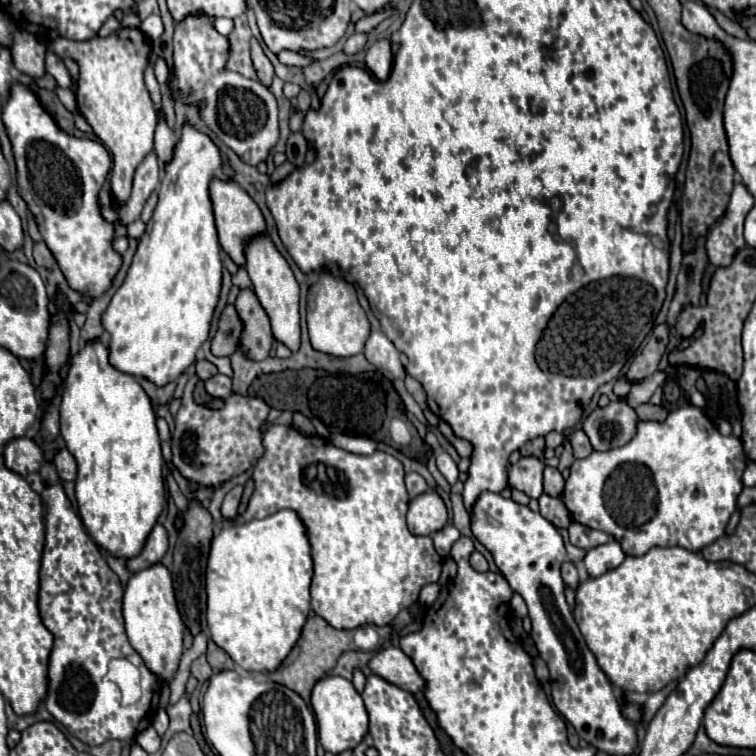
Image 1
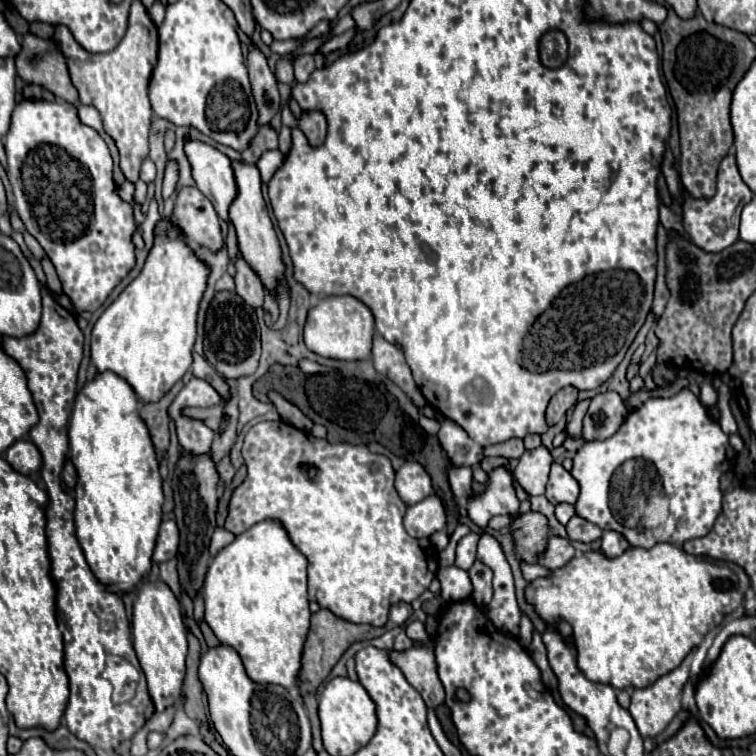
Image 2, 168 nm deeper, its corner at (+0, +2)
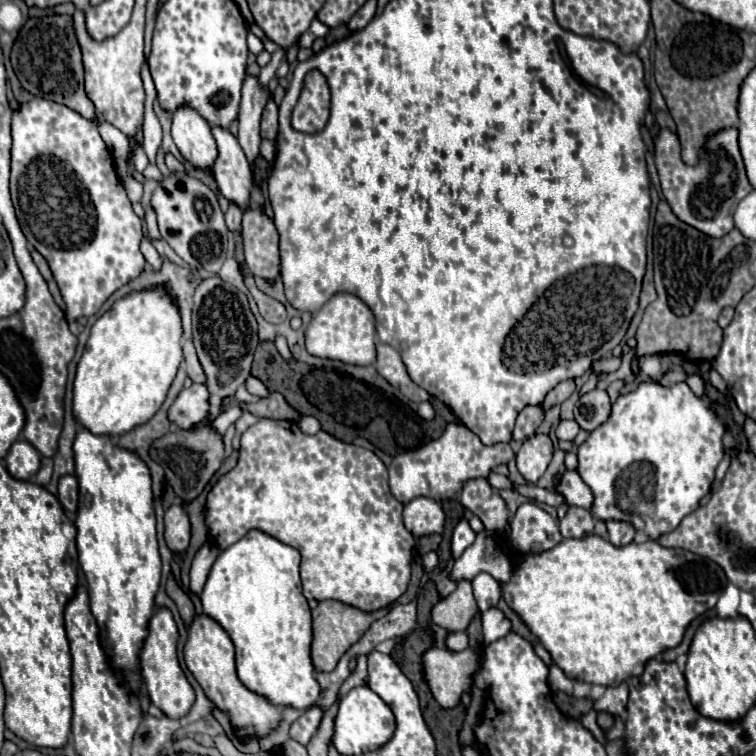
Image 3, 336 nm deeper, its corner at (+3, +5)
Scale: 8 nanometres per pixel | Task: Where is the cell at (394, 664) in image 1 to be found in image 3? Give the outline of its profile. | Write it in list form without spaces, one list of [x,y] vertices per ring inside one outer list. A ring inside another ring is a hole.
[[[430,648],[424,654],[426,682],[442,708],[454,708],[464,694],[470,694],[478,666],[480,652],[474,648],[462,652]]]

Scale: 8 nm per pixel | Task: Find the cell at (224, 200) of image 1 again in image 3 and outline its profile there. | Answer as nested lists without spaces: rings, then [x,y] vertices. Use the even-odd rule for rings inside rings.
[[[182,104],[176,112],[172,112],[172,138],[182,156],[194,168],[212,168],[218,156],[216,142],[210,132],[210,124],[194,108]]]

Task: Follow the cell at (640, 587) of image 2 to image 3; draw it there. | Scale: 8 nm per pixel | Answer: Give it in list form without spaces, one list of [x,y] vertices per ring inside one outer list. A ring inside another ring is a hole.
[[[590,534],[590,536],[584,536],[584,538],[568,538],[568,540],[562,540],[560,544],[556,544],[556,548],[550,548],[550,550],[544,550],[540,554],[516,554],[512,556],[512,564],[514,564],[514,570],[512,570],[512,576],[510,576],[510,582],[506,584],[500,584],[502,588],[502,596],[506,600],[506,604],[520,616],[520,620],[528,626],[528,630],[540,640],[540,644],[550,652],[552,660],[556,666],[560,666],[560,670],[570,678],[570,680],[580,680],[580,682],[588,682],[588,684],[602,684],[602,686],[618,686],[620,682],[628,680],[630,676],[640,676],[640,672],[644,670],[644,664],[646,660],[658,656],[660,652],[664,652],[666,648],[674,648],[680,644],[682,636],[684,636],[684,630],[688,628],[688,624],[704,614],[706,610],[714,608],[716,606],[716,600],[720,596],[720,592],[724,590],[724,586],[728,584],[722,568],[712,562],[712,560],[706,560],[698,554],[692,554],[688,550],[682,550],[682,548],[664,548],[660,546],[656,540],[648,540],[644,544],[638,544],[638,542],[630,542],[622,548],[616,548],[610,540],[606,538],[600,538],[596,534]]]

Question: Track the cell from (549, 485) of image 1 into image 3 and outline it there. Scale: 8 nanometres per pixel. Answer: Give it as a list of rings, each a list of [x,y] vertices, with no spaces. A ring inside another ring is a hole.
[[[564,472],[562,482],[558,484],[558,492],[566,498],[568,504],[572,506],[582,506],[586,510],[592,508],[592,490],[588,488],[588,484],[584,484],[584,480],[580,480],[580,474],[574,472]]]

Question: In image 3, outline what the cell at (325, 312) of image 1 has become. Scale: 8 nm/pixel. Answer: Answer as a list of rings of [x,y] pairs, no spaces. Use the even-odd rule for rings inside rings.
[[[354,294],[332,296],[314,316],[306,330],[306,348],[312,356],[340,360],[346,364],[368,366],[376,360],[376,326],[370,308]]]

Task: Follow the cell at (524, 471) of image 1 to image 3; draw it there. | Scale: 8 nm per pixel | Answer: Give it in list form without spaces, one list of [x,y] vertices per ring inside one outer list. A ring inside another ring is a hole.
[[[534,434],[532,438],[524,440],[522,448],[516,454],[516,466],[526,482],[536,482],[548,468],[552,460],[552,440],[548,434]]]

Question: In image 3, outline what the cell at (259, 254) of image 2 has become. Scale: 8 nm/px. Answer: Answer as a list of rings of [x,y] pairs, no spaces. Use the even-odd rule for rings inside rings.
[[[212,126],[212,134],[218,146],[218,158],[212,164],[218,188],[230,202],[236,202],[240,208],[246,208],[250,204],[252,174],[244,150],[240,148],[230,128]]]

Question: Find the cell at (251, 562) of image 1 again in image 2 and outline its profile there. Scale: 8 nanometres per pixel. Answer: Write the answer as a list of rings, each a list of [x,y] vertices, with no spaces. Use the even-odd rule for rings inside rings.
[[[265,519],[265,521],[259,521],[255,523],[253,527],[249,527],[247,531],[243,531],[241,535],[235,537],[233,543],[229,543],[227,547],[223,547],[211,561],[209,569],[207,569],[207,577],[205,577],[205,587],[203,587],[203,601],[205,601],[205,621],[207,625],[213,629],[213,633],[217,635],[217,639],[223,643],[223,645],[229,645],[233,647],[243,665],[245,665],[245,671],[247,675],[255,681],[255,683],[275,683],[275,685],[283,685],[283,687],[289,687],[297,681],[297,673],[299,673],[299,667],[301,667],[301,651],[303,651],[303,643],[305,643],[305,637],[307,637],[307,631],[309,631],[309,617],[311,617],[311,611],[309,611],[309,601],[307,601],[307,559],[305,555],[291,543],[289,539],[289,533],[285,531],[285,527],[275,521],[275,519]]]

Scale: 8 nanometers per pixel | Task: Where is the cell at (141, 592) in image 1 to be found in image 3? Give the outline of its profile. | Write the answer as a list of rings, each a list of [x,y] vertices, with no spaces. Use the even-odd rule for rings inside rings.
[[[158,608],[156,614],[150,620],[148,626],[148,638],[144,642],[144,648],[140,652],[140,660],[142,660],[142,676],[144,676],[144,686],[148,690],[148,696],[152,700],[154,706],[158,706],[168,718],[184,718],[194,700],[194,688],[190,686],[186,674],[180,668],[178,662],[178,654],[176,654],[176,642],[178,642],[178,628],[174,624],[174,618],[170,614],[170,610],[166,608]]]

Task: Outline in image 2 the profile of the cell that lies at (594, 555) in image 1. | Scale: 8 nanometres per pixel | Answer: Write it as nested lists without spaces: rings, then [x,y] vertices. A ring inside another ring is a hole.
[[[605,531],[601,537],[601,553],[609,559],[615,559],[619,555],[623,555],[629,549],[629,543],[625,541],[623,535],[615,533],[615,531]]]

